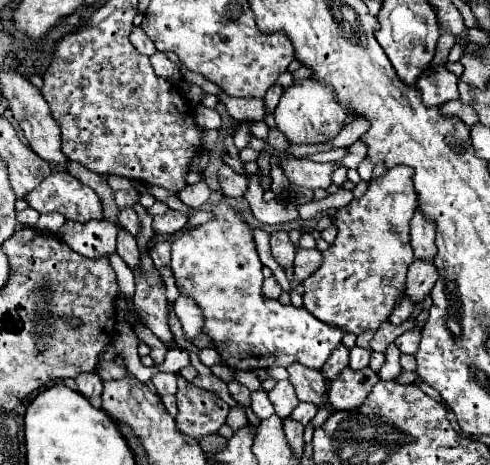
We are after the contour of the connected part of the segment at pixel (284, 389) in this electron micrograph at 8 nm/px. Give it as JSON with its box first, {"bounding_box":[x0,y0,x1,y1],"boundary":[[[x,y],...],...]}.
{"bounding_box":[269,381,299,419],"boundary":[[[279,381],[271,391],[269,391],[269,399],[271,403],[275,405],[275,413],[281,417],[281,419],[287,419],[293,411],[293,407],[299,403],[297,395],[295,395],[295,389],[289,381]]]}

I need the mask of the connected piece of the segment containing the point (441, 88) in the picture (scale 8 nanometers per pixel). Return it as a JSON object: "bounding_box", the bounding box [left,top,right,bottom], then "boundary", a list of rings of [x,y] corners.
{"bounding_box":[417,67,459,107],"boundary":[[[439,67],[433,75],[421,73],[421,77],[417,79],[417,87],[421,89],[423,103],[427,107],[439,107],[451,99],[459,99],[457,77],[445,67]]]}

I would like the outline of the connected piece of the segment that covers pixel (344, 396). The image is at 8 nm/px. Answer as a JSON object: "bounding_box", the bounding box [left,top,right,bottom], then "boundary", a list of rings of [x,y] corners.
{"bounding_box":[329,367,379,409],"boundary":[[[345,367],[329,385],[329,401],[333,409],[357,409],[377,381],[379,375],[369,367],[359,371]]]}

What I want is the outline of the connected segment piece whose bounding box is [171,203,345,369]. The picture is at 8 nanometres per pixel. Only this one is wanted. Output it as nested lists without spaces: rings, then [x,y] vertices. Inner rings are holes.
[[[219,203],[213,211],[217,215],[215,221],[199,225],[195,231],[189,231],[187,235],[173,241],[171,267],[179,289],[189,293],[203,309],[203,331],[213,339],[221,361],[233,369],[267,369],[271,365],[287,367],[293,361],[299,361],[311,369],[321,369],[331,351],[341,343],[345,331],[337,329],[337,325],[325,325],[323,321],[317,321],[317,317],[313,317],[303,307],[297,309],[293,305],[281,305],[279,301],[265,299],[261,293],[263,263],[259,261],[249,225],[241,221],[241,217],[227,203]]]

